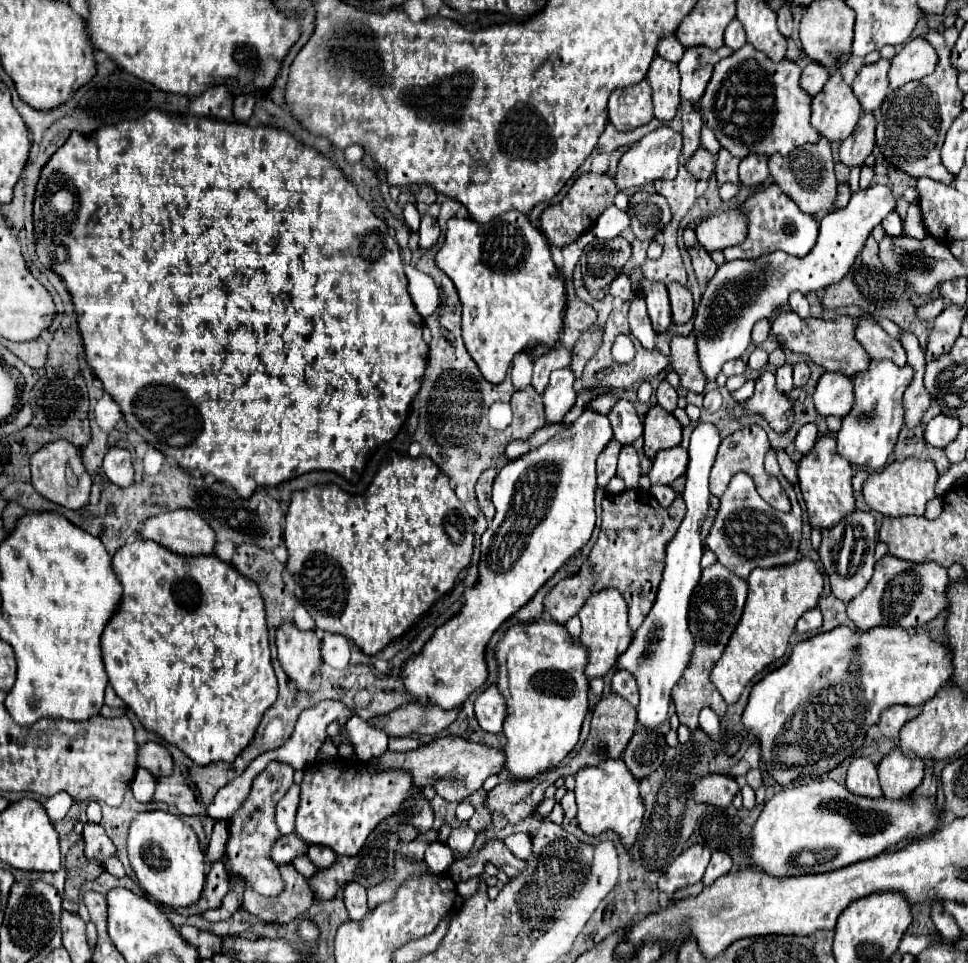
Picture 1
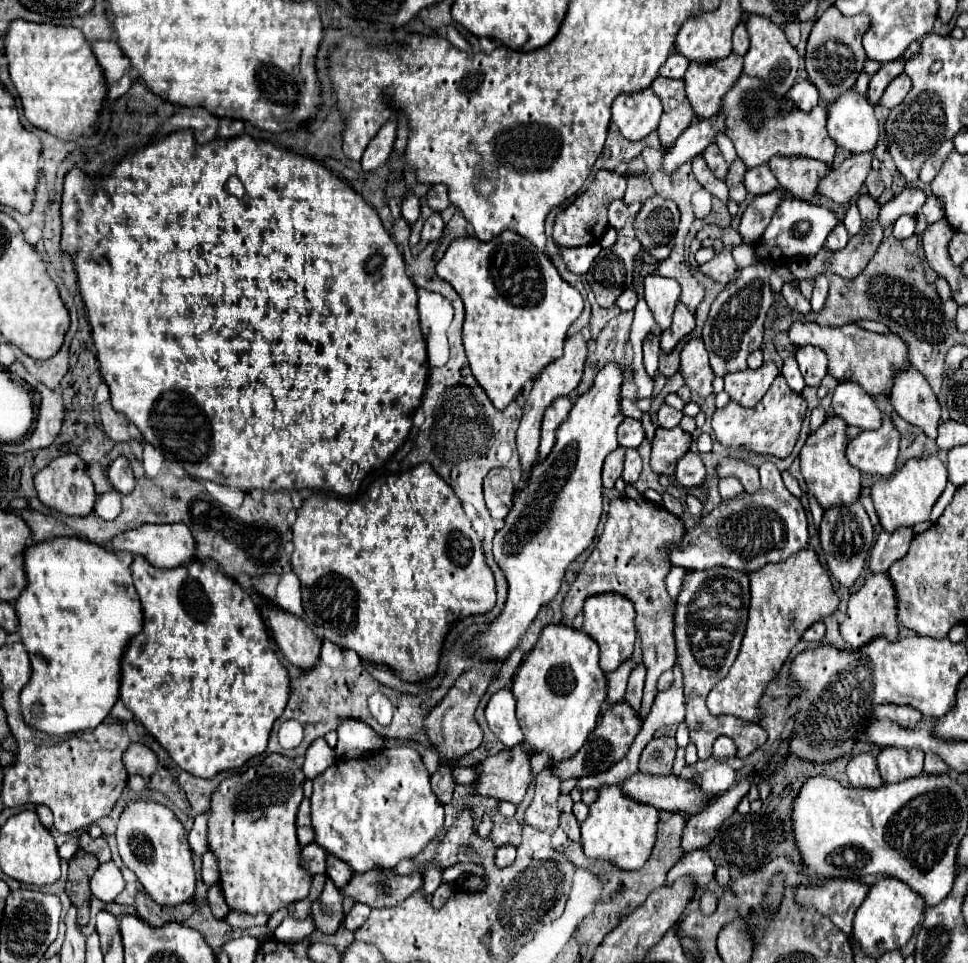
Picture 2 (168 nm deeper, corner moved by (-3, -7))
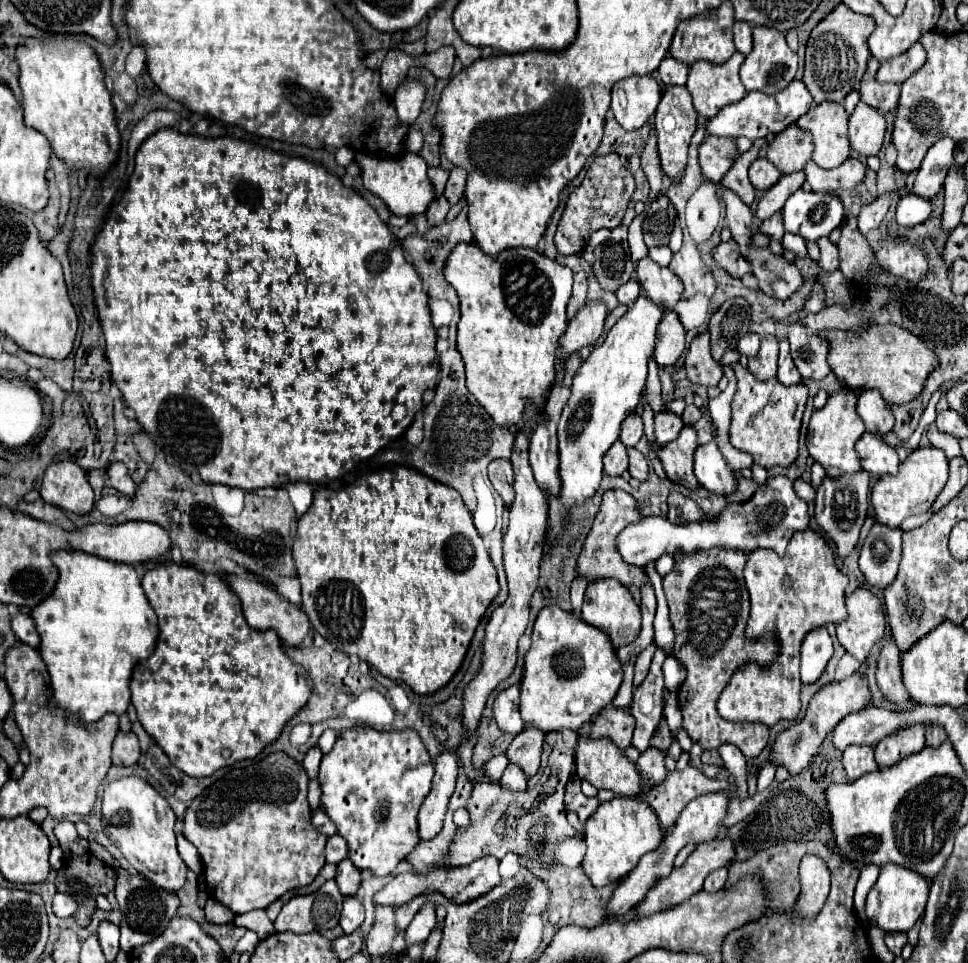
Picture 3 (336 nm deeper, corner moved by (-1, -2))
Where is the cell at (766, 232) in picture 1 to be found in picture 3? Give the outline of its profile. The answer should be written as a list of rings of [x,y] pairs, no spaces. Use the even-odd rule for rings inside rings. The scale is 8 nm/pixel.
[[[797,190],[781,210],[785,230],[801,234],[805,240],[829,236],[843,220],[841,198],[831,192]]]

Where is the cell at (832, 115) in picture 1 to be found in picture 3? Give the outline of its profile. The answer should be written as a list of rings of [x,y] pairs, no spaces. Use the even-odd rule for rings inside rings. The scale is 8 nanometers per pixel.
[[[859,102],[849,118],[851,148],[863,156],[875,156],[881,150],[887,122],[875,108]]]

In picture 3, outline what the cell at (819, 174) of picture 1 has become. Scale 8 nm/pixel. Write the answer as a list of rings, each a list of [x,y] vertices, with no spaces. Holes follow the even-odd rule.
[[[791,124],[785,132],[777,134],[767,146],[767,160],[783,174],[803,170],[811,160],[813,138],[803,128]]]

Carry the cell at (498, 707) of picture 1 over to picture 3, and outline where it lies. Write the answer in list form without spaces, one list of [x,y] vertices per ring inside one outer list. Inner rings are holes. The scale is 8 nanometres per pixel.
[[[515,684],[503,690],[493,704],[493,716],[499,728],[509,734],[519,734],[525,728],[525,722],[521,720],[521,714],[519,714],[519,692],[521,690]]]

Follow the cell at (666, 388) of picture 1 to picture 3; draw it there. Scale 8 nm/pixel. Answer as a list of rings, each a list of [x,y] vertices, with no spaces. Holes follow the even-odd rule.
[[[673,412],[657,414],[655,416],[655,436],[657,436],[659,446],[665,446],[665,444],[673,442],[673,438],[679,436],[683,426],[685,424],[681,422],[681,418],[677,414],[673,414]]]

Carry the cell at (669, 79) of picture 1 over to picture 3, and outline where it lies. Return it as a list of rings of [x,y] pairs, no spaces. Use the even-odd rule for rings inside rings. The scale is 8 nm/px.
[[[669,86],[667,92],[661,98],[661,104],[657,106],[655,112],[655,128],[657,128],[657,138],[659,138],[659,160],[663,174],[671,178],[673,182],[681,182],[685,164],[687,164],[687,148],[689,140],[697,128],[697,112],[691,104],[691,96],[687,88],[681,86]]]

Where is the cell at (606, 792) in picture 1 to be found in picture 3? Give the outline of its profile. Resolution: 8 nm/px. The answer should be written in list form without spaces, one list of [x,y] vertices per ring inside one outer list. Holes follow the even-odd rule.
[[[615,796],[611,802],[603,802],[597,812],[585,824],[585,844],[587,854],[583,860],[583,870],[595,888],[619,882],[625,878],[639,862],[645,852],[655,850],[663,840],[657,814],[649,804],[635,798]]]

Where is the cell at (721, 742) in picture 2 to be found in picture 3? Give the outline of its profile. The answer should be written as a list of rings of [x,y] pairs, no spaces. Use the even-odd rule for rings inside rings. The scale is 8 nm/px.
[[[723,744],[719,748],[723,760],[725,760],[725,768],[735,776],[735,786],[737,786],[738,794],[748,796],[747,787],[747,760],[741,754],[741,750],[733,744]]]

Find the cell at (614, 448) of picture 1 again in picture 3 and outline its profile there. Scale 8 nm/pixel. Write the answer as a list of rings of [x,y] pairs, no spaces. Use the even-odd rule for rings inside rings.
[[[617,440],[603,458],[607,476],[621,476],[627,470],[627,448]]]

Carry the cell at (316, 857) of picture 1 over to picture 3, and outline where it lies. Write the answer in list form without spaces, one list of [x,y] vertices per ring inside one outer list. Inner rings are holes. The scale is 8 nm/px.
[[[345,858],[341,864],[337,864],[335,882],[343,896],[355,896],[361,886],[361,870],[355,868],[355,864],[349,858]]]

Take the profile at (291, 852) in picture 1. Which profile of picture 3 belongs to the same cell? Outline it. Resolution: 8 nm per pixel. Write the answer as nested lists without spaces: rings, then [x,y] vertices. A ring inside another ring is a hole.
[[[331,836],[331,838],[327,840],[327,848],[325,848],[325,852],[327,852],[327,862],[331,862],[331,864],[339,864],[343,858],[347,858],[347,854],[349,854],[349,846],[345,844],[345,840],[343,840],[341,836]]]

